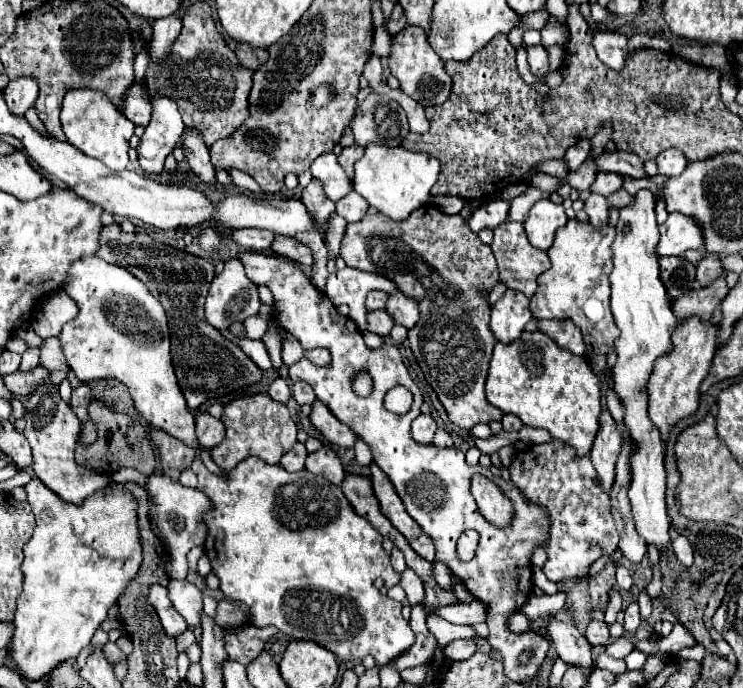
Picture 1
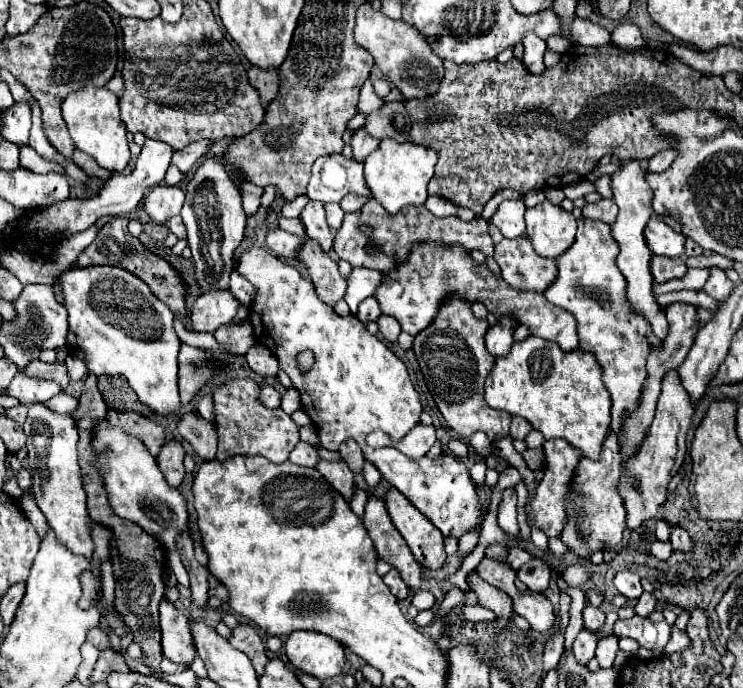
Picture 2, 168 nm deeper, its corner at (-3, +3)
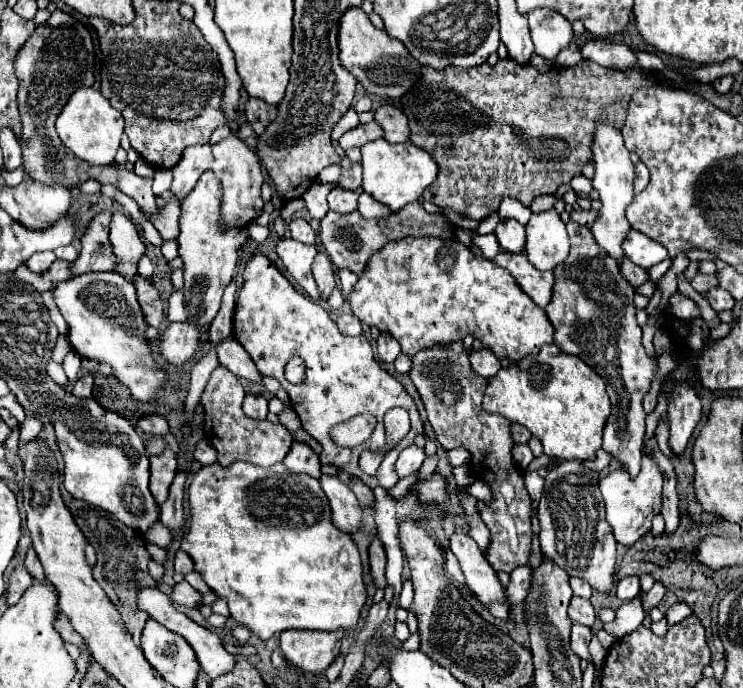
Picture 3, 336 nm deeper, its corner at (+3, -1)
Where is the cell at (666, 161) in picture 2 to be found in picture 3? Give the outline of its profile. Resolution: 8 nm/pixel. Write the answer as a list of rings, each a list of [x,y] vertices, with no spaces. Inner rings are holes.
[[[643,162],[635,164],[635,192],[641,192],[649,184],[649,170],[643,166]]]

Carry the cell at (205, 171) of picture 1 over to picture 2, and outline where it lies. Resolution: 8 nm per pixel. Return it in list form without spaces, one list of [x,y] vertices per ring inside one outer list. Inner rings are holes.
[[[207,158],[189,180],[187,198],[181,210],[181,218],[187,226],[187,242],[195,260],[195,274],[199,286],[205,290],[229,288],[229,272],[233,270],[233,252],[241,244],[245,234],[247,214],[241,206],[241,194],[233,180],[227,176],[223,164],[215,158]]]

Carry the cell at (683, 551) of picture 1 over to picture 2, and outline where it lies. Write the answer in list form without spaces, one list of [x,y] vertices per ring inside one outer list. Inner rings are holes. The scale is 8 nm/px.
[[[683,528],[671,530],[671,544],[673,544],[673,550],[681,550],[681,552],[689,552],[693,548],[693,540]]]

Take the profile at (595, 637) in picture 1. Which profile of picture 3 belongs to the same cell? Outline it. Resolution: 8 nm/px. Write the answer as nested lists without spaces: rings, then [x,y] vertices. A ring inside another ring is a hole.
[[[573,596],[571,602],[569,602],[569,618],[575,624],[591,626],[595,622],[595,610],[593,610],[593,606],[591,606],[589,600]]]

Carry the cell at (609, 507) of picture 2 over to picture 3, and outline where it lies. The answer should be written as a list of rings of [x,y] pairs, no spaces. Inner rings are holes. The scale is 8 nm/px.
[[[563,460],[545,478],[545,488],[543,488],[543,496],[539,500],[537,518],[541,518],[539,520],[541,550],[549,558],[553,558],[569,576],[577,576],[577,578],[583,578],[585,582],[589,582],[593,590],[597,590],[597,592],[611,592],[613,590],[617,542],[613,540],[611,526],[605,520],[605,502],[603,502],[601,492],[599,492],[599,474],[597,472],[583,468],[577,460]]]

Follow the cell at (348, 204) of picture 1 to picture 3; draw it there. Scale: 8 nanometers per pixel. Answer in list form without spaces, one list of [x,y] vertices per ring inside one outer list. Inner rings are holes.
[[[333,188],[327,196],[329,200],[329,208],[333,212],[339,212],[339,214],[349,214],[349,212],[355,212],[357,210],[357,198],[359,198],[359,190],[355,192],[349,192],[349,190],[341,190],[341,188]]]

